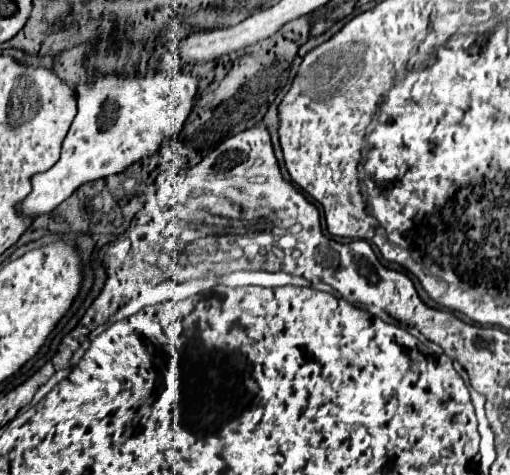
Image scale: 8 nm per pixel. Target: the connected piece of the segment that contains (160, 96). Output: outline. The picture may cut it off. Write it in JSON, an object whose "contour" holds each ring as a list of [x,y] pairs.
{"contour":[[[182,70],[148,72],[146,76],[106,76],[90,84],[82,82],[78,92],[78,114],[62,144],[60,160],[46,172],[32,176],[32,192],[16,204],[18,212],[32,220],[52,212],[84,182],[122,172],[132,162],[158,152],[166,138],[176,136],[188,118],[198,78]]]}

